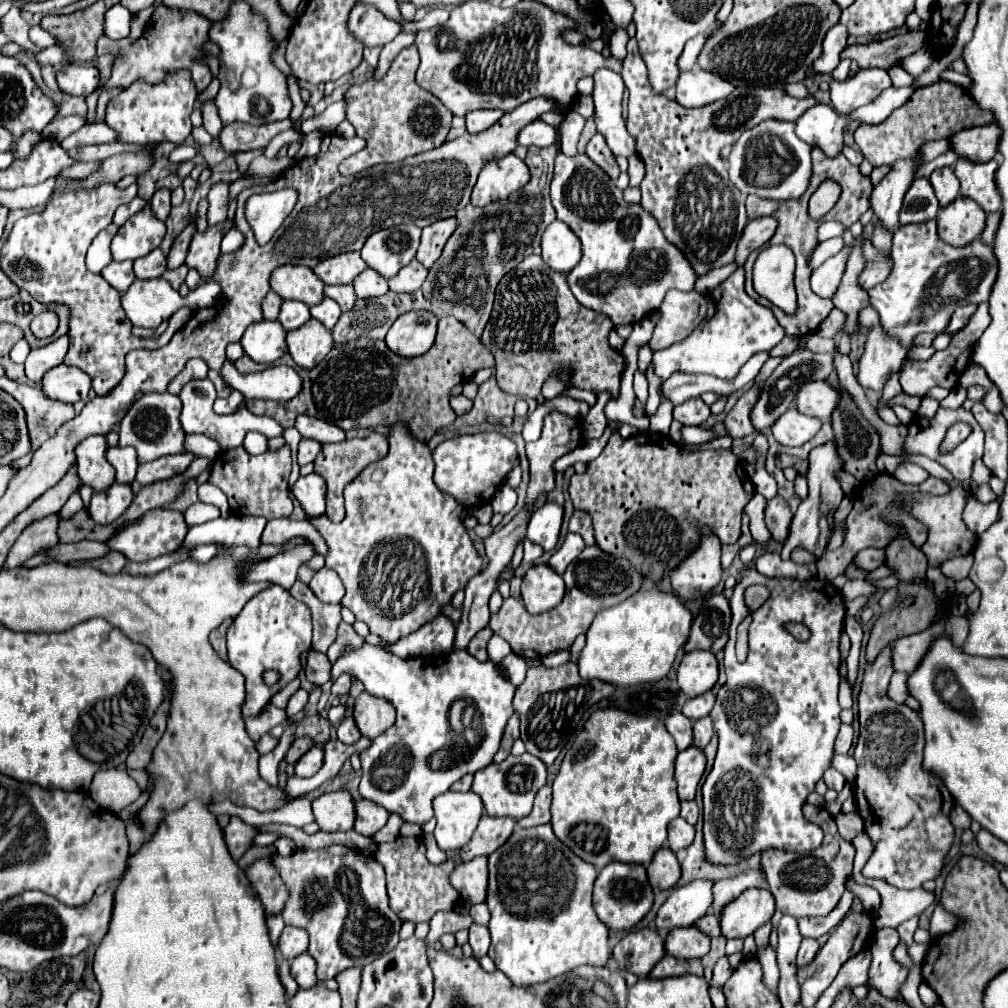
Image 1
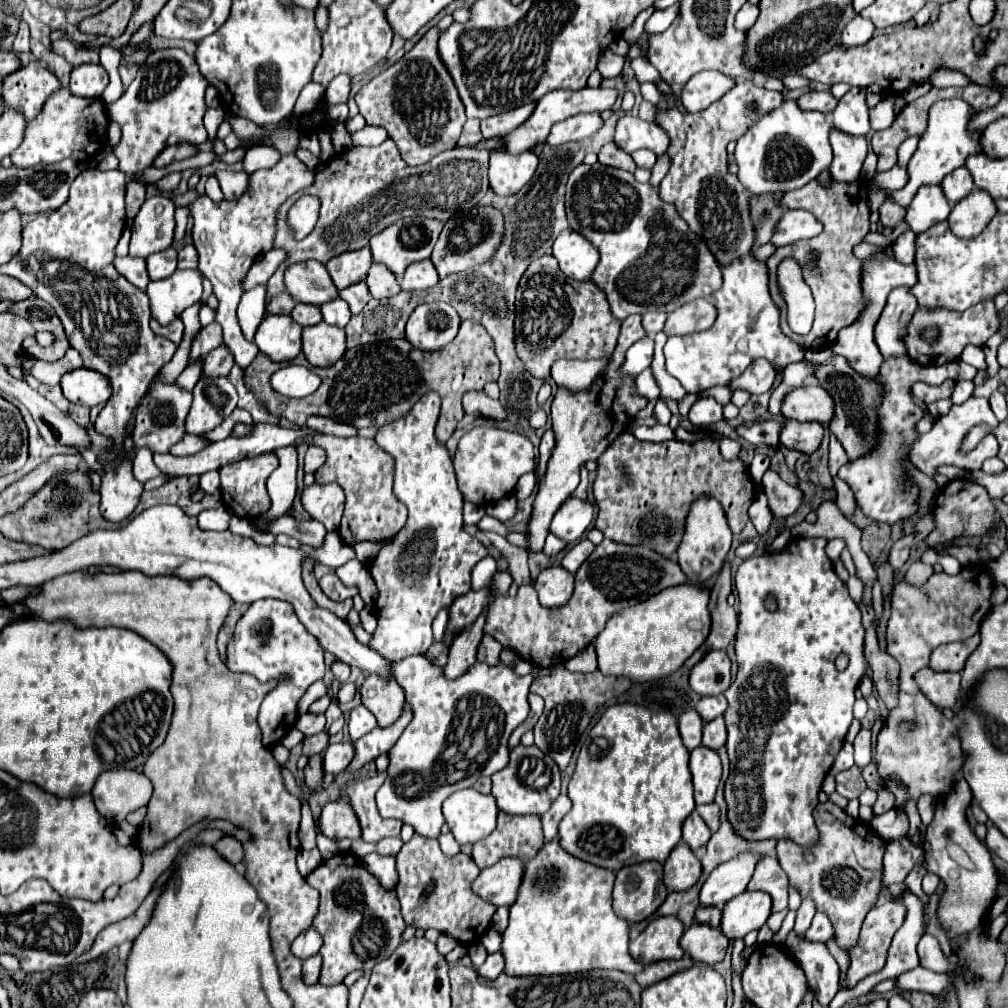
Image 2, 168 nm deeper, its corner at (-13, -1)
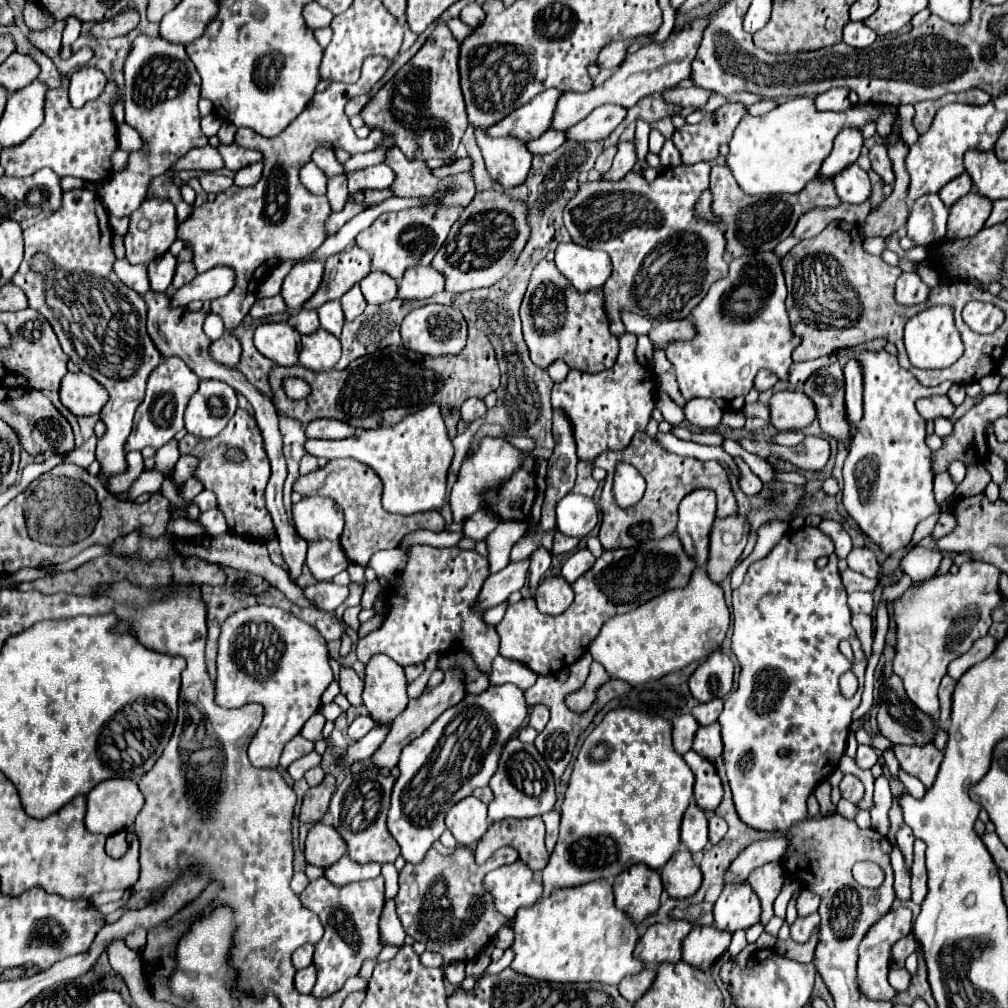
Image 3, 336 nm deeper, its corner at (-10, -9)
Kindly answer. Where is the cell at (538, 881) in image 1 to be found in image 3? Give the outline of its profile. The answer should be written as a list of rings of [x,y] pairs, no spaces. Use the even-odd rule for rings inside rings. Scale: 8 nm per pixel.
[[[594,880],[576,888],[566,888],[554,892],[550,898],[542,898],[536,906],[520,908],[514,918],[514,960],[512,970],[526,974],[530,978],[548,982],[604,982],[616,986],[624,976],[638,974],[644,964],[634,958],[634,946],[638,942],[638,932],[634,922],[614,906],[612,886],[606,880]]]

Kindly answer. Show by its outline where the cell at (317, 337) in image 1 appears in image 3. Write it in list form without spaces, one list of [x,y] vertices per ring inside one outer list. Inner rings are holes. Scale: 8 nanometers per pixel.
[[[318,330],[310,336],[302,336],[300,364],[314,372],[326,372],[336,366],[340,360],[340,340],[326,332]]]

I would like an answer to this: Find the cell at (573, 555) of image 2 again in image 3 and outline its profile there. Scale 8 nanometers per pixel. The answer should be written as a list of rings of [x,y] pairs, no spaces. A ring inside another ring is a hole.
[[[584,548],[584,550],[578,550],[578,552],[574,552],[574,554],[566,560],[566,564],[562,566],[562,576],[572,584],[572,582],[576,582],[584,572],[588,572],[594,562],[596,562],[596,558],[592,556],[590,550],[586,550],[586,548]]]

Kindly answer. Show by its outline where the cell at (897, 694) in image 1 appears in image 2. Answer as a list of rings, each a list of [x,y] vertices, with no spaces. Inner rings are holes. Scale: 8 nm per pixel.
[[[923,668],[917,672],[917,684],[939,708],[955,708],[961,688],[961,676],[957,672],[933,672],[931,668]]]

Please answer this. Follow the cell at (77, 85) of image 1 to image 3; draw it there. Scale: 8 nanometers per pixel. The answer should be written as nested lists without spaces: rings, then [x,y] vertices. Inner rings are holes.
[[[78,68],[70,76],[70,102],[74,108],[82,108],[86,102],[96,100],[104,86],[106,86],[106,76],[98,68]]]

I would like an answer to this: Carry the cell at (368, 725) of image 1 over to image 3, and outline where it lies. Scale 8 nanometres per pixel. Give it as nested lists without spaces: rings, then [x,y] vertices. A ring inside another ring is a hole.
[[[374,656],[366,664],[364,706],[378,724],[390,724],[408,706],[404,668],[388,656]]]

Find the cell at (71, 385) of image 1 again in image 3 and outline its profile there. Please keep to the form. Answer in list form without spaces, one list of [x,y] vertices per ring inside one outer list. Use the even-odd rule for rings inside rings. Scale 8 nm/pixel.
[[[84,372],[66,374],[60,384],[60,402],[76,416],[98,414],[106,404],[106,388]]]

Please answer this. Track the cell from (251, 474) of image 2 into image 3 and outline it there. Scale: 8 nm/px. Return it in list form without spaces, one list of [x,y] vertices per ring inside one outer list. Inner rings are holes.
[[[238,408],[230,424],[216,436],[214,440],[202,440],[196,436],[186,434],[180,444],[180,454],[190,454],[198,458],[198,468],[194,470],[194,476],[204,484],[206,490],[212,490],[218,500],[218,508],[226,516],[226,524],[230,530],[234,530],[240,536],[256,538],[256,540],[274,540],[274,526],[270,520],[270,514],[264,506],[264,490],[270,478],[270,462],[266,460],[262,434],[258,430],[258,424],[254,416],[248,414],[248,410]],[[238,448],[244,452],[242,462],[230,462],[226,460],[226,450]]]

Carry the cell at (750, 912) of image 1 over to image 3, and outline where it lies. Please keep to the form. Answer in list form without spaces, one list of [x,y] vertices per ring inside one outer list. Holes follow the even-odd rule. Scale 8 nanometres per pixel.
[[[726,884],[714,904],[714,926],[736,932],[760,920],[760,900],[750,884]]]

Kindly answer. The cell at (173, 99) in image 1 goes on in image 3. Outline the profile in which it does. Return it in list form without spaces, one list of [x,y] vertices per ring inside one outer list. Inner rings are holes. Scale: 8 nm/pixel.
[[[140,34],[126,56],[124,62],[124,108],[126,122],[134,126],[142,140],[144,148],[130,154],[128,168],[124,172],[112,174],[110,180],[98,184],[98,198],[110,216],[130,216],[146,198],[146,188],[152,178],[170,170],[178,158],[182,158],[192,148],[202,148],[208,144],[208,138],[200,130],[200,76],[186,54],[184,44],[174,44],[162,40],[162,36]]]

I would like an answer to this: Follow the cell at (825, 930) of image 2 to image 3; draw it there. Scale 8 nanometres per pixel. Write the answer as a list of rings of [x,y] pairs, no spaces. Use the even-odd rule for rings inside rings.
[[[810,914],[810,916],[798,916],[796,922],[790,926],[790,936],[796,942],[806,942],[812,934],[812,930],[816,930],[820,926],[820,916],[818,914]]]

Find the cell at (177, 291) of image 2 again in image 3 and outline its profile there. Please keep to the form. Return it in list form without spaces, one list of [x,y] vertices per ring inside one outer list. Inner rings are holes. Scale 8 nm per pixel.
[[[218,266],[204,274],[198,274],[190,284],[174,292],[174,304],[188,304],[192,300],[212,302],[216,298],[222,298],[234,288],[236,274],[230,266]]]

